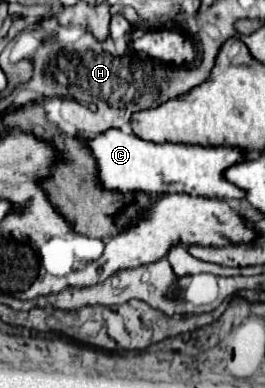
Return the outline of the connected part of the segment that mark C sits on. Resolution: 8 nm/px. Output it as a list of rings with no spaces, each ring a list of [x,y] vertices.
[[[109,129],[105,135],[97,135],[95,139],[87,141],[89,149],[93,151],[97,165],[99,165],[99,179],[103,187],[119,193],[149,193],[149,195],[161,195],[161,193],[187,193],[187,195],[199,195],[199,197],[219,197],[219,199],[245,199],[245,193],[237,189],[237,185],[229,185],[221,173],[229,169],[229,165],[235,165],[237,161],[245,161],[243,151],[233,147],[199,147],[199,145],[181,145],[181,143],[153,143],[143,141],[137,135],[125,135],[119,129]]]

